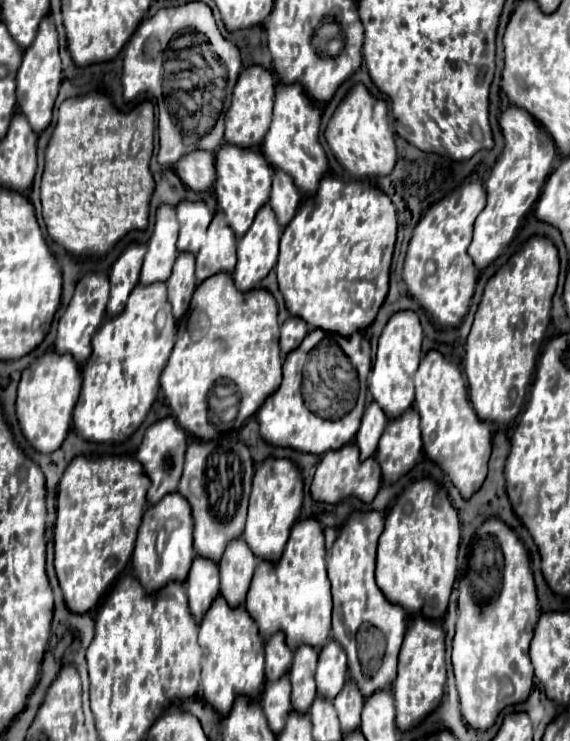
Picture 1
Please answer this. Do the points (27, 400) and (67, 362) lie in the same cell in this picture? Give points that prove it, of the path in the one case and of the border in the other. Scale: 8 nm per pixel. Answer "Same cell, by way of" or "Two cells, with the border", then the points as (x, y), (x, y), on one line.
Same cell, by way of (28, 396), (50, 391)

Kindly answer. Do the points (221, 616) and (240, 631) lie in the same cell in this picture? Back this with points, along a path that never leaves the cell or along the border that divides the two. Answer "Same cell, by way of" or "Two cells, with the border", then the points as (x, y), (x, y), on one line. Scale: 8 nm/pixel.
Same cell, by way of (231, 625)

